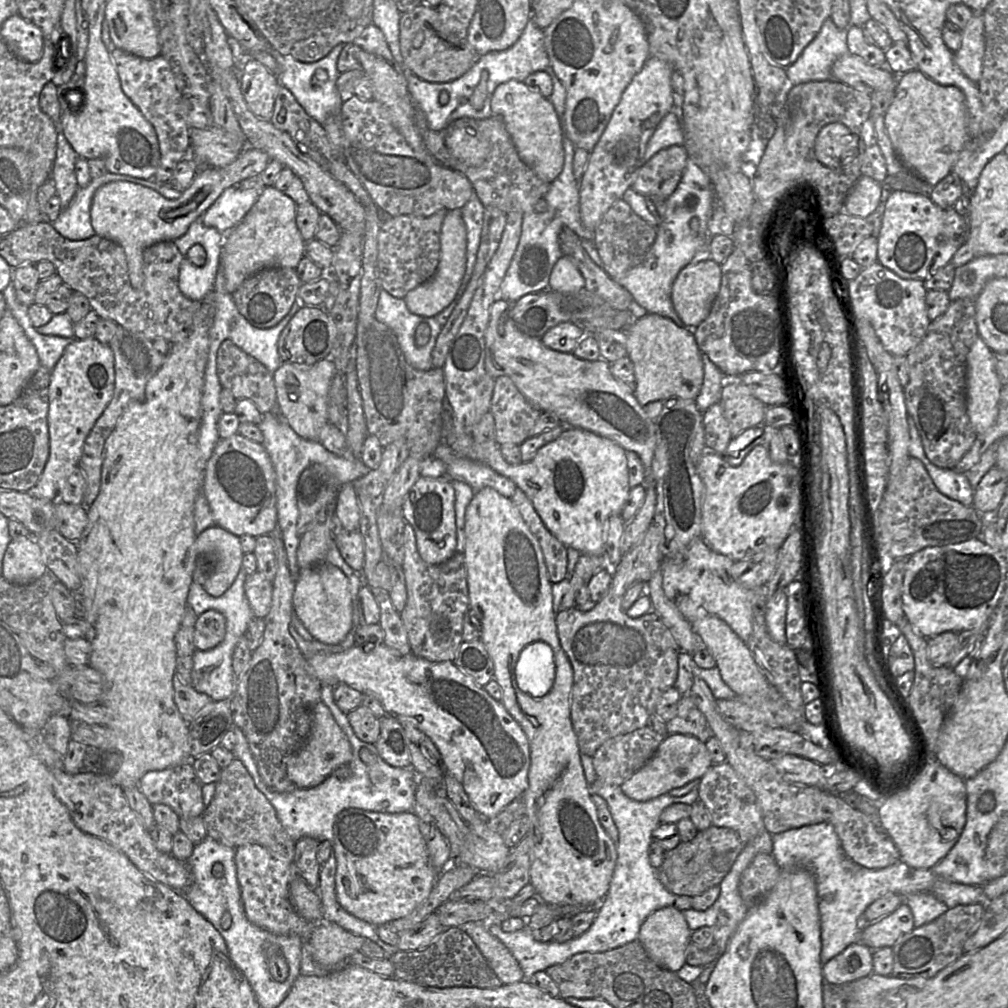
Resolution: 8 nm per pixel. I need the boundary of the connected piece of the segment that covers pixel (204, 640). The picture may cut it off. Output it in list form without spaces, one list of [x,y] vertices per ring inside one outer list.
[[[207,610],[197,617],[194,625],[194,644],[197,650],[209,650],[222,642],[226,619],[217,610]]]

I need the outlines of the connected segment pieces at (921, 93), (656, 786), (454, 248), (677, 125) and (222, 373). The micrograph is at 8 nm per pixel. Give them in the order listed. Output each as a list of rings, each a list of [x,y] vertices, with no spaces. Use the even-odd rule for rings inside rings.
[[[920,70],[899,75],[894,98],[884,123],[895,152],[916,176],[930,187],[944,179],[957,161],[969,135],[964,93],[955,86],[942,86]]]
[[[684,734],[667,735],[646,764],[620,785],[623,793],[636,801],[648,801],[667,794],[690,781],[701,779],[713,765],[704,742]]]
[[[461,209],[449,210],[440,233],[440,259],[434,275],[403,298],[410,312],[425,317],[435,317],[455,298],[466,269],[467,232]]]
[[[670,111],[662,118],[650,137],[646,146],[644,162],[661,149],[672,145],[683,145],[684,140],[684,131],[680,119],[676,112]]]
[[[230,340],[223,341],[218,349],[216,371],[222,388],[229,390],[236,400],[252,401],[262,414],[273,412],[277,406],[273,374],[261,362],[241,350]]]

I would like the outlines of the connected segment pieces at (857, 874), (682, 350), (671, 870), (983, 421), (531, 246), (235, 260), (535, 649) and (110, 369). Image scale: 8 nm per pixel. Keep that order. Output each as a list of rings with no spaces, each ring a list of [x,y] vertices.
[[[829,822],[793,828],[774,834],[772,838],[772,855],[781,870],[807,869],[815,878],[820,916],[822,965],[840,954],[850,944],[859,941],[865,909],[888,893],[899,894],[905,901],[905,897],[911,894],[928,892],[945,903],[948,908],[984,901],[982,886],[949,881],[935,874],[932,869],[913,868],[902,860],[882,869],[869,869],[854,862],[843,851],[841,841]]]
[[[646,313],[624,331],[627,353],[634,364],[634,395],[642,406],[672,399],[695,401],[703,384],[704,365],[702,352],[687,327],[678,326],[670,318]]]
[[[712,825],[706,830],[698,831],[691,841],[680,842],[672,850],[665,852],[663,862],[657,868],[658,878],[674,895],[701,895],[709,888],[720,885],[745,845],[734,830]]]
[[[978,336],[969,350],[966,368],[967,414],[977,435],[995,424],[1001,387],[993,363],[993,352]]]
[[[556,76],[550,77],[553,90],[548,99],[559,117],[562,129],[564,163],[560,174],[550,183],[549,190],[537,202],[533,211],[523,214],[520,239],[498,293],[499,297],[510,303],[514,303],[525,294],[548,288],[551,271],[557,260],[562,256],[558,237],[563,227],[570,228],[580,239],[594,241],[593,231],[583,225],[580,215],[579,181],[576,180],[573,174],[575,146],[565,133],[563,120],[566,89]]]
[[[265,186],[243,219],[226,234],[220,252],[225,288],[233,293],[252,274],[271,267],[296,268],[305,255],[305,241],[296,225],[297,204],[274,186]]]
[[[537,641],[527,645],[520,653],[515,666],[519,689],[531,697],[544,696],[553,684],[555,663],[551,647]]]
[[[95,337],[74,338],[65,347],[63,354],[50,373],[48,386],[49,456],[37,483],[25,493],[31,493],[34,497],[42,500],[58,501],[62,481],[78,467],[84,441],[113,397],[114,379],[114,356],[108,344],[100,343]]]

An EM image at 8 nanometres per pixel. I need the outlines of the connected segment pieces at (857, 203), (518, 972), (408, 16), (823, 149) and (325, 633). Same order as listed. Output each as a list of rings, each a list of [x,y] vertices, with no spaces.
[[[860,176],[848,193],[840,213],[867,218],[879,205],[881,192],[882,183],[868,176]]]
[[[483,921],[467,922],[463,930],[471,937],[490,968],[507,985],[523,981],[523,971],[510,950],[489,932]]]
[[[420,3],[401,15],[399,41],[402,65],[428,82],[448,82],[464,75],[480,58],[467,39],[458,39],[442,24],[435,7]]]
[[[830,123],[824,126],[818,133],[815,142],[815,151],[818,159],[830,168],[838,168],[841,160],[853,157],[857,153],[859,135],[854,135],[841,123]]]
[[[324,562],[300,569],[293,593],[293,611],[308,632],[319,642],[339,644],[352,627],[352,600],[349,580],[342,570]]]

